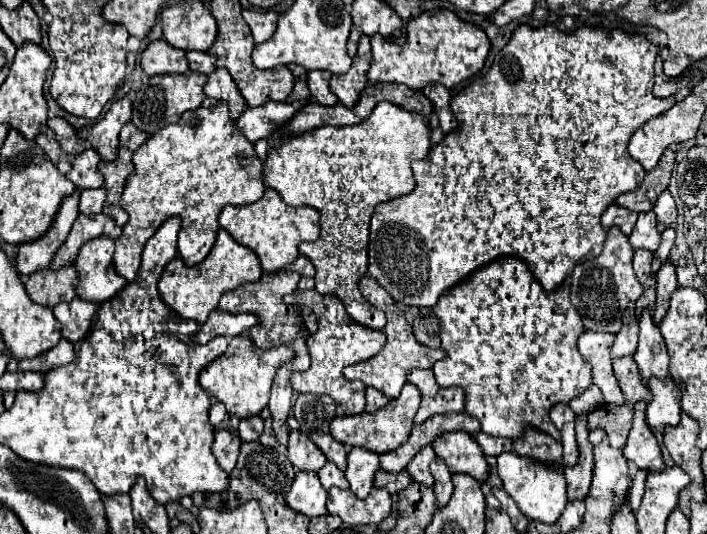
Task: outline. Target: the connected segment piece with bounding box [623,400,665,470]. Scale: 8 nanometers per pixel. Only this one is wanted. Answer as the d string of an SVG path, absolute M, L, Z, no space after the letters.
M639 400L635 404L635 418L633 418L633 428L629 432L627 444L623 448L623 454L627 460L635 462L641 470L663 470L663 456L659 450L659 444L651 432L651 428L645 422L645 408L647 402Z

